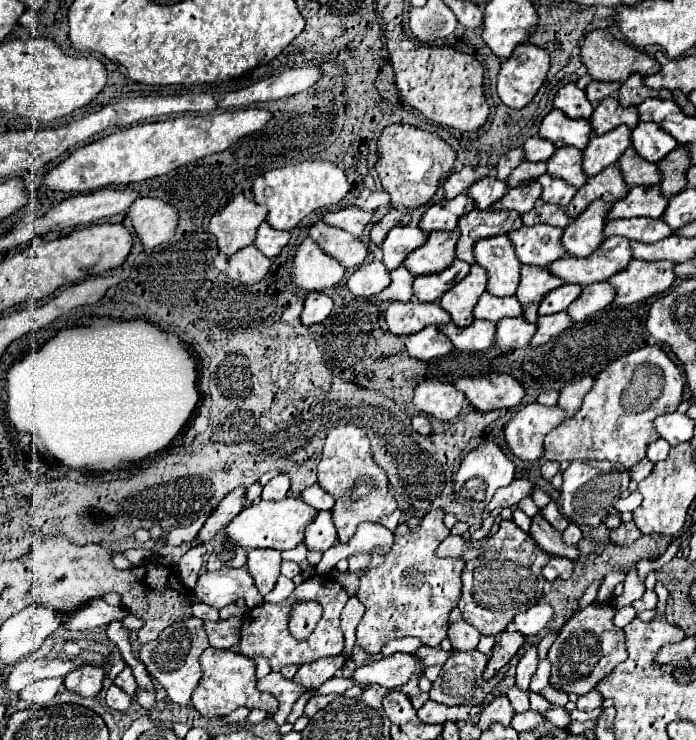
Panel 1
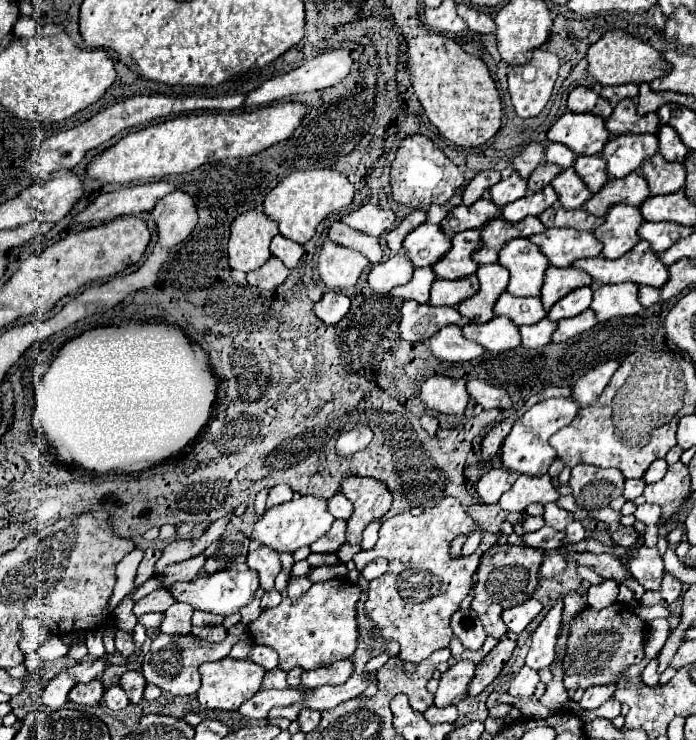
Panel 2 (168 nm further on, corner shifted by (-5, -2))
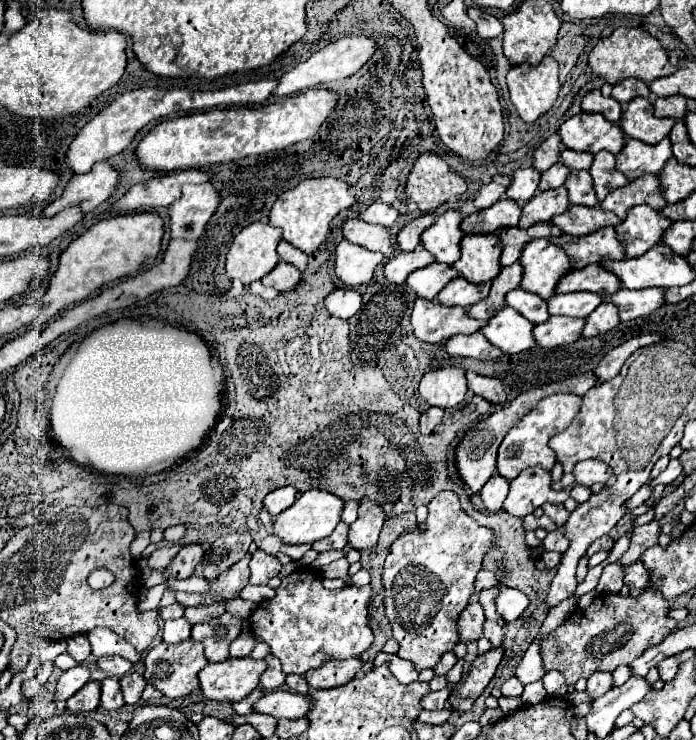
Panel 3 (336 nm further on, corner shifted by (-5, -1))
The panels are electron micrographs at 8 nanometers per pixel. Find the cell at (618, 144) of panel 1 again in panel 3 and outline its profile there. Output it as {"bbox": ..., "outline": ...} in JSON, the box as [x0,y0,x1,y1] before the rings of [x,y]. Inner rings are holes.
{"bbox":[616,138,672,178],"outline":[[[630,138],[616,156],[616,170],[628,178],[658,174],[670,156],[672,156],[672,144],[668,138],[664,138],[654,146]]]}

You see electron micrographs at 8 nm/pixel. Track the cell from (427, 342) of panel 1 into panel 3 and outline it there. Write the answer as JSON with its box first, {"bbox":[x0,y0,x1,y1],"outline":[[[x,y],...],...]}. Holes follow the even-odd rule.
{"bbox":[444,332,502,360],"outline":[[[474,332],[474,334],[456,334],[452,336],[450,340],[446,340],[444,344],[446,352],[454,358],[478,358],[478,360],[492,360],[492,358],[498,358],[502,352],[496,350],[486,338],[482,332]]]}

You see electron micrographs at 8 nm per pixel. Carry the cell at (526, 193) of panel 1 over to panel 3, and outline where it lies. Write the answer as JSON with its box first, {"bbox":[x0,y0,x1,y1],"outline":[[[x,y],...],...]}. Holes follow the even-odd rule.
{"bbox":[518,186,570,228],"outline":[[[564,186],[556,190],[538,192],[522,206],[518,228],[528,228],[530,224],[536,224],[536,222],[548,222],[552,220],[552,216],[564,212],[568,206],[570,202],[568,202],[568,192]]]}

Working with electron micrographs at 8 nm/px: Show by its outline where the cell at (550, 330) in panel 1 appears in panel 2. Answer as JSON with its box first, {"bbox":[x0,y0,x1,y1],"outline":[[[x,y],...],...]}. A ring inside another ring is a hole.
{"bbox":[552,309,598,343],"outline":[[[588,309],[588,311],[580,313],[580,315],[576,315],[576,317],[570,317],[570,319],[560,321],[560,323],[558,323],[558,329],[556,329],[554,337],[552,337],[552,341],[556,341],[556,343],[568,341],[568,339],[572,339],[572,337],[576,337],[576,335],[592,329],[596,323],[598,323],[598,321],[596,321],[594,311]]]}

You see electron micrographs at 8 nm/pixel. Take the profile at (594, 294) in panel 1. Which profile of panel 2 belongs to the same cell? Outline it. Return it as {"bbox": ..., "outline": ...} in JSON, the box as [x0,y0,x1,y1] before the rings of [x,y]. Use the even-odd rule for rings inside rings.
{"bbox":[590,285,644,321],"outline":[[[600,285],[594,291],[594,301],[590,309],[596,313],[598,321],[608,321],[612,317],[632,317],[644,311],[638,301],[638,285]]]}

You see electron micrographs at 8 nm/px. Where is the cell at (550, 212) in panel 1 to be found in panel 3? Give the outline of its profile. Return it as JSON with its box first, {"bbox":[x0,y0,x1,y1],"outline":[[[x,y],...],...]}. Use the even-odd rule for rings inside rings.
{"bbox":[552,206,620,236],"outline":[[[570,206],[564,214],[558,214],[552,218],[552,224],[556,224],[562,232],[572,236],[584,236],[604,226],[616,226],[618,222],[620,218],[616,218],[612,212],[604,212],[596,206],[594,208]]]}

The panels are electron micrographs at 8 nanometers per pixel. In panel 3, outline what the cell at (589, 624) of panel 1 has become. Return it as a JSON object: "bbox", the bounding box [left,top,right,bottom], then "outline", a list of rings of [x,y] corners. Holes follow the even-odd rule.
{"bbox":[541,588,676,686],"outline":[[[646,588],[638,598],[624,598],[620,594],[596,596],[592,606],[576,608],[541,644],[544,668],[562,672],[570,686],[576,684],[578,678],[590,678],[594,672],[614,672],[618,666],[630,664],[636,656],[660,644],[660,640],[676,628],[676,622],[666,616],[668,608],[668,602],[664,602],[654,588]]]}

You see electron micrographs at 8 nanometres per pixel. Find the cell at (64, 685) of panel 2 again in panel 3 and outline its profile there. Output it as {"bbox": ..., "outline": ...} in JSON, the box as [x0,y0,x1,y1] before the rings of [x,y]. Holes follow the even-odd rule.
{"bbox":[54,666,90,704],"outline":[[[74,666],[74,668],[66,670],[66,672],[60,676],[58,684],[56,684],[54,702],[56,702],[56,704],[62,704],[62,702],[66,702],[72,694],[76,694],[76,692],[88,682],[86,676],[88,676],[88,680],[90,680],[90,670],[84,668],[84,666]]]}

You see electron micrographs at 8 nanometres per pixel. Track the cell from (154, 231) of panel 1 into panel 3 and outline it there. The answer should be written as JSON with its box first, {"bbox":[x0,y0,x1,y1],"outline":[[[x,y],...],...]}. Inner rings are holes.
{"bbox":[168,182,218,240],"outline":[[[210,182],[200,186],[186,186],[182,198],[168,206],[170,238],[196,240],[208,224],[212,210],[216,210],[218,200],[218,192]]]}

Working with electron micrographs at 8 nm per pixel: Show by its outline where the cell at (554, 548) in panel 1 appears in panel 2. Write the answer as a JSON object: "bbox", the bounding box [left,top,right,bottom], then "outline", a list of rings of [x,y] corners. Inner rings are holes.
{"bbox":[564,551,628,583],"outline":[[[584,551],[584,553],[568,553],[564,557],[576,557],[578,565],[584,565],[584,567],[590,567],[594,569],[598,575],[602,575],[604,579],[612,579],[616,583],[622,583],[624,579],[628,579],[628,569],[622,565],[622,561],[618,557],[612,557],[612,555],[606,555],[606,553],[590,553],[590,551]]]}

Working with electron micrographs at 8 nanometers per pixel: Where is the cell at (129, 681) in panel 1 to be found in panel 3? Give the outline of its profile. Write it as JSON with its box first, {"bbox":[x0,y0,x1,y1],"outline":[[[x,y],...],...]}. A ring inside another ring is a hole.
{"bbox":[120,672,146,704],"outline":[[[130,672],[128,676],[120,678],[120,686],[122,686],[124,702],[126,704],[136,704],[140,700],[140,696],[142,696],[142,690],[146,688],[146,680],[138,672]]]}

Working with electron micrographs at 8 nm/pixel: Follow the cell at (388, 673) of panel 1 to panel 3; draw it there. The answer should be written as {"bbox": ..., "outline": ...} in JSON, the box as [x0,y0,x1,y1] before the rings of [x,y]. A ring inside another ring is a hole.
{"bbox":[254,690,312,720],"outline":[[[284,690],[266,692],[254,704],[254,712],[270,714],[274,718],[288,718],[288,720],[306,716],[310,708],[312,708],[310,694],[296,694],[296,692],[284,692]]]}

